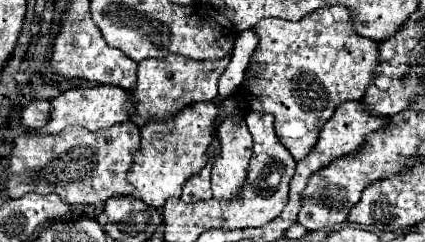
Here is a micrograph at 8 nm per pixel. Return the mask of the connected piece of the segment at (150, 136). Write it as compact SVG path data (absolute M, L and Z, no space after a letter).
M193 103L171 117L167 123L149 123L141 127L141 151L133 157L135 163L129 171L129 181L137 191L137 197L153 207L163 207L169 197L179 197L185 179L195 175L207 161L207 147L213 139L213 121L217 117L217 105Z

